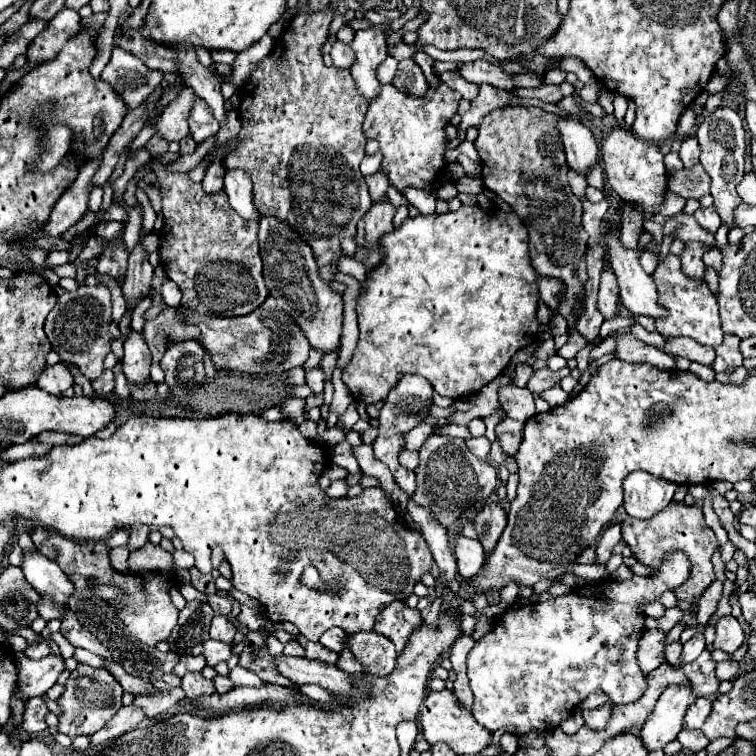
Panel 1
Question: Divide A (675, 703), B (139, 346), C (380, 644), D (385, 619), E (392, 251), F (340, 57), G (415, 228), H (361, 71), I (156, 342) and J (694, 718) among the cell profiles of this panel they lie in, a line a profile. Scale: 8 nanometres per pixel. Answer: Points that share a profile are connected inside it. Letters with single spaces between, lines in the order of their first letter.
A
B
C
D
E G
F
H
I
J

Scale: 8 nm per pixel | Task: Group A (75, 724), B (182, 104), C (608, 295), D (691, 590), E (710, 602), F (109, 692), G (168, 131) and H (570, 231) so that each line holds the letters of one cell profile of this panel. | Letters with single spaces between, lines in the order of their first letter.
A F
B G
C
D
E
H

